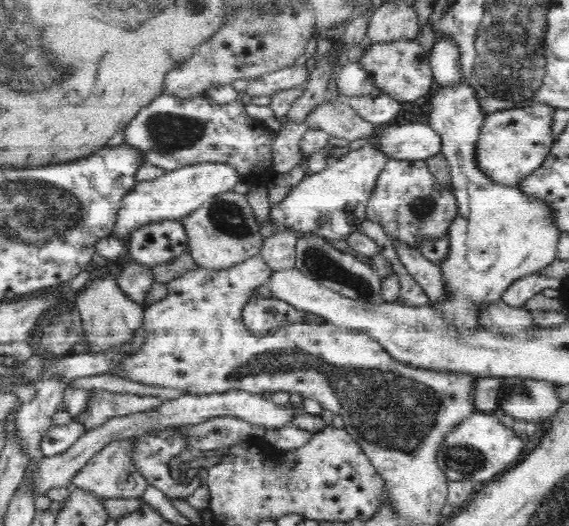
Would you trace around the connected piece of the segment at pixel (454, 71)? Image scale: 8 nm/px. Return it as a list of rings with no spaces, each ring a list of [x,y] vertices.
[[[447,36],[439,38],[431,49],[430,65],[434,74],[434,82],[443,86],[453,86],[465,79],[459,63],[459,50],[452,39]]]

